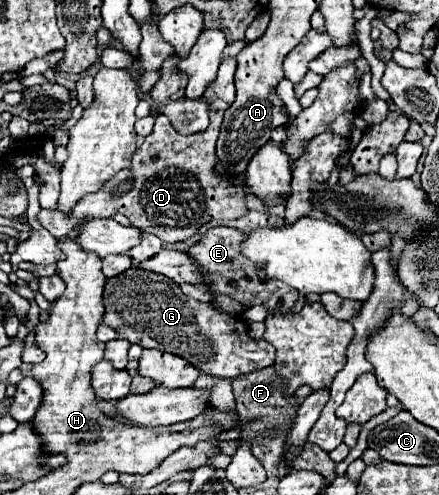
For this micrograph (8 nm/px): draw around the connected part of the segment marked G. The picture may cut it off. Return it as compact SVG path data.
M130 267L126 273L106 281L104 307L102 323L112 327L120 337L146 349L180 355L208 375L234 379L274 363L276 349L264 339L250 339L248 325L240 317L234 319L232 315L214 309L212 303L200 303L186 297L178 283L140 267Z

